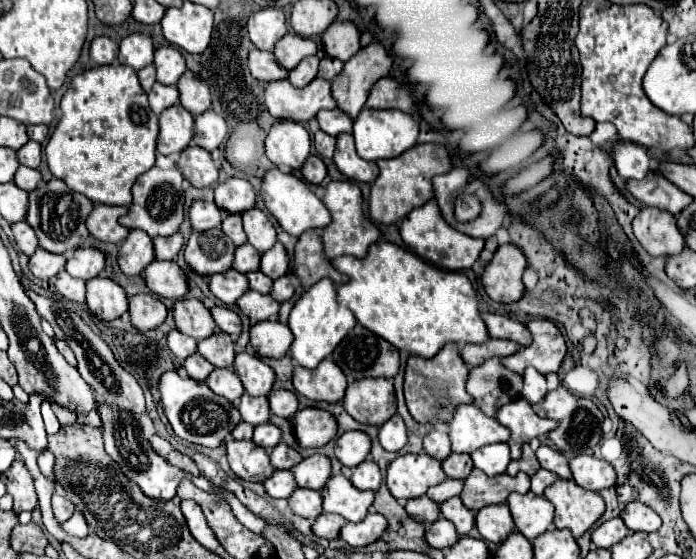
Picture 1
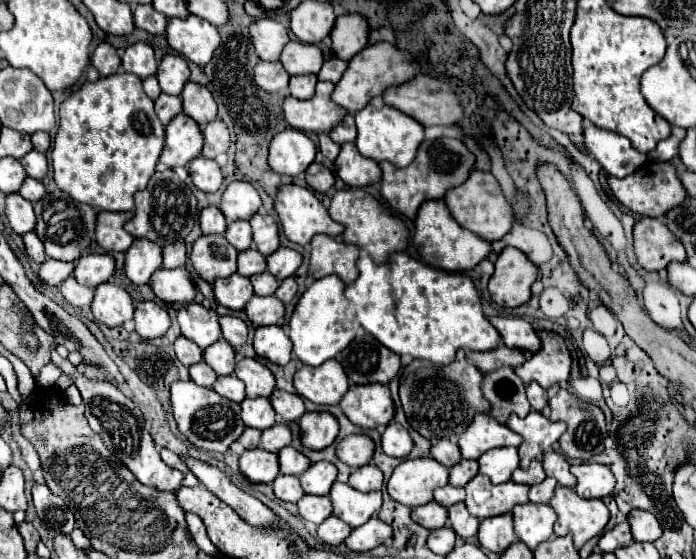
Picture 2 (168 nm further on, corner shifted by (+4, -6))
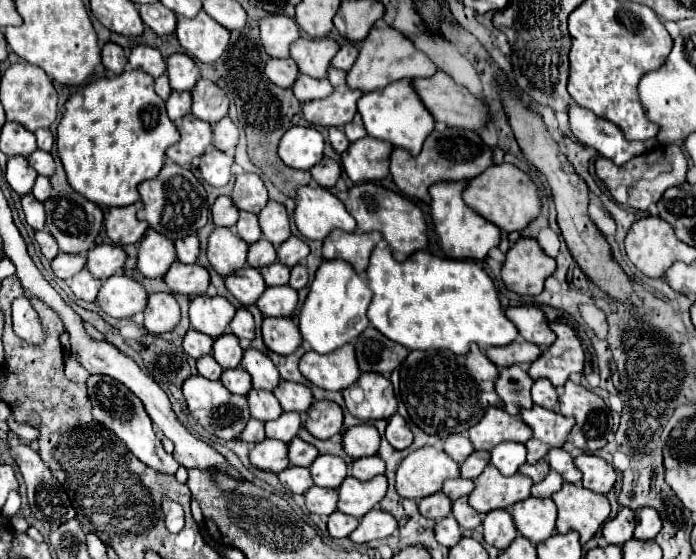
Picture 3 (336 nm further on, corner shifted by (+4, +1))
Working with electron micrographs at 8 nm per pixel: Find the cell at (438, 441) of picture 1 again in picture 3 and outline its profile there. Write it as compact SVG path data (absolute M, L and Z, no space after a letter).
M453 433L445 439L445 445L443 445L443 451L455 459L457 463L463 463L471 453L473 453L473 445L471 441L467 439L467 435L463 433Z

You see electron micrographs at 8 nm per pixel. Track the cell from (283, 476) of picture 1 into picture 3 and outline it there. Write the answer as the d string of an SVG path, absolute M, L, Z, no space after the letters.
M287 467L279 473L279 481L291 493L305 493L313 485L309 469L305 467Z

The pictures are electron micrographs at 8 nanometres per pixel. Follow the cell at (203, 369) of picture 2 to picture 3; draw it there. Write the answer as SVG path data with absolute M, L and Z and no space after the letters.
M205 355L205 357L201 357L201 359L197 359L197 371L199 371L199 375L203 375L205 379L219 379L219 375L223 373L223 369L221 369L221 365L213 359L213 355Z

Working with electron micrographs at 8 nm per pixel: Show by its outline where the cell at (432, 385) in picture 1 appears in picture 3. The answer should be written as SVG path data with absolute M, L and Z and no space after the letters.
M471 345L467 355L455 355L449 351L411 351L401 363L401 399L407 407L411 421L427 435L447 437L451 433L463 433L481 421L487 407L503 407L495 393L497 367Z

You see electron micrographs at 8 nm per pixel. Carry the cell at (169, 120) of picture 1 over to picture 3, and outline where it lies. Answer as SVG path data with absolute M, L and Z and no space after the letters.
M183 117L177 123L181 139L167 149L167 157L177 165L189 165L195 157L201 157L211 145L211 125L193 117Z

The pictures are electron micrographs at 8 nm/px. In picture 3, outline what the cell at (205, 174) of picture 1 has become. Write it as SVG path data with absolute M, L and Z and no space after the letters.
M209 149L199 159L199 173L209 185L223 187L231 179L231 165L233 165L233 157L217 149Z

